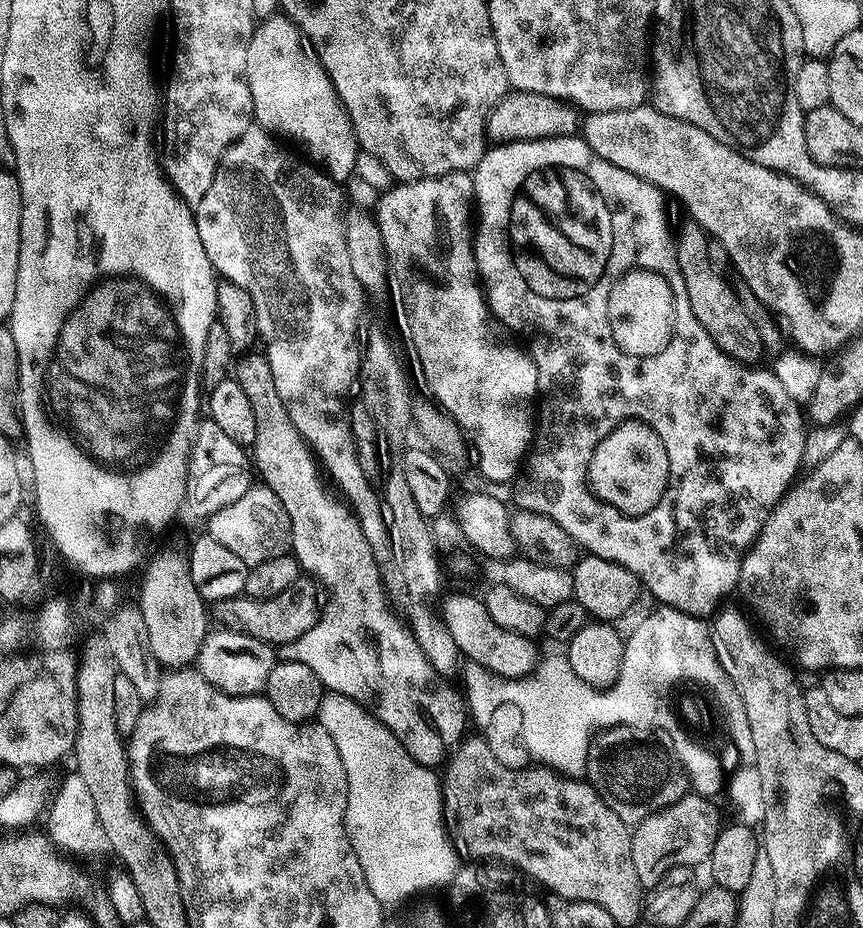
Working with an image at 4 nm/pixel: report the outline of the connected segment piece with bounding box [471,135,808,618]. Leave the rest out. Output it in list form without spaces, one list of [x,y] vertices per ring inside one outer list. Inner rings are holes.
[[[579,135],[555,136],[550,140],[516,140],[512,144],[496,144],[495,146],[489,147],[487,151],[485,151],[484,156],[477,162],[474,171],[471,173],[471,178],[472,195],[474,197],[474,212],[475,215],[476,212],[478,215],[480,215],[480,221],[475,221],[474,224],[476,271],[479,279],[486,285],[486,299],[488,302],[488,307],[491,315],[495,317],[499,323],[501,320],[501,322],[505,324],[503,327],[507,329],[509,333],[517,332],[517,334],[525,340],[523,343],[526,345],[526,351],[528,355],[531,356],[534,366],[538,370],[538,386],[536,387],[536,391],[538,393],[538,427],[535,429],[532,438],[532,446],[528,449],[528,455],[514,481],[514,487],[516,487],[516,489],[513,490],[512,496],[514,499],[516,499],[515,507],[517,509],[525,508],[534,514],[542,514],[546,518],[554,518],[554,522],[558,522],[558,526],[562,526],[562,530],[566,530],[566,534],[570,534],[570,538],[576,541],[577,545],[579,545],[579,547],[583,549],[585,553],[597,556],[598,558],[606,558],[610,562],[618,562],[618,566],[626,566],[626,570],[630,570],[630,574],[634,574],[640,579],[643,591],[647,593],[647,595],[649,592],[649,594],[656,599],[656,602],[659,602],[661,605],[663,605],[663,607],[673,608],[674,610],[685,612],[691,616],[698,616],[701,618],[711,617],[713,613],[715,613],[717,609],[723,605],[720,603],[722,603],[723,600],[731,594],[731,592],[735,593],[737,591],[740,582],[740,567],[744,561],[745,552],[752,547],[752,543],[758,538],[758,534],[762,530],[762,526],[766,522],[766,518],[771,514],[773,508],[776,507],[776,503],[783,498],[783,496],[788,492],[789,488],[792,487],[794,481],[797,479],[798,473],[801,471],[802,465],[804,464],[804,443],[806,442],[808,434],[806,431],[806,416],[802,411],[801,405],[796,403],[793,398],[790,398],[790,396],[786,394],[785,387],[782,386],[782,383],[780,383],[772,370],[769,370],[767,367],[764,369],[760,368],[761,366],[749,366],[740,363],[739,360],[730,358],[725,352],[723,352],[722,349],[720,349],[720,347],[718,347],[718,345],[716,345],[714,338],[710,338],[710,334],[706,330],[702,330],[702,322],[692,322],[692,326],[690,326],[690,318],[688,318],[688,322],[684,322],[684,326],[680,326],[680,328],[678,328],[678,330],[686,330],[686,336],[690,336],[690,338],[688,338],[690,342],[678,342],[678,350],[672,350],[672,358],[690,358],[690,360],[672,360],[672,366],[660,366],[660,372],[644,372],[644,374],[642,374],[642,372],[636,372],[636,360],[628,360],[626,356],[622,356],[622,354],[620,354],[620,352],[614,348],[614,344],[612,344],[612,336],[610,336],[610,328],[608,328],[610,324],[606,322],[606,316],[608,316],[608,304],[612,306],[614,302],[620,302],[620,300],[622,300],[620,296],[612,296],[612,300],[608,300],[608,296],[610,296],[610,286],[618,288],[618,282],[614,282],[614,280],[620,280],[620,278],[622,278],[622,272],[624,272],[626,268],[630,268],[630,266],[648,268],[648,278],[644,278],[644,280],[642,280],[642,278],[632,278],[632,282],[630,282],[630,278],[624,278],[624,292],[626,292],[626,294],[624,294],[624,302],[634,302],[634,300],[636,300],[636,288],[638,288],[640,284],[642,284],[642,286],[640,286],[640,292],[638,292],[640,296],[642,296],[642,290],[644,290],[644,288],[648,290],[648,286],[650,286],[654,280],[656,280],[656,284],[658,284],[658,280],[660,280],[660,278],[658,278],[658,276],[656,276],[652,270],[660,270],[660,274],[664,272],[664,276],[668,276],[668,282],[678,282],[676,275],[679,274],[680,271],[678,270],[678,258],[676,257],[674,228],[671,228],[671,226],[668,225],[668,216],[666,213],[664,213],[664,200],[666,201],[666,193],[664,193],[661,188],[654,186],[650,182],[646,182],[642,178],[638,178],[634,174],[630,174],[630,170],[622,170],[622,166],[614,166],[614,162],[606,162],[606,158],[602,158],[598,154],[594,154],[594,150],[590,150],[590,146]],[[616,422],[646,424],[646,426],[648,426],[648,428],[650,428],[650,430],[652,430],[652,432],[654,432],[654,434],[660,438],[660,444],[664,444],[664,442],[668,444],[668,450],[670,450],[670,456],[672,456],[670,492],[668,492],[668,494],[666,494],[666,496],[664,496],[660,502],[656,502],[656,508],[654,508],[650,514],[644,514],[644,516],[640,516],[638,520],[624,520],[624,518],[620,518],[620,516],[618,516],[618,514],[616,514],[612,508],[608,508],[608,506],[600,506],[598,502],[594,502],[594,500],[592,500],[592,498],[586,494],[586,490],[584,490],[584,482],[582,482],[582,480],[584,480],[584,468],[586,468],[586,464],[588,464],[588,462],[592,462],[592,460],[594,460],[594,454],[596,454],[596,450],[598,450],[598,448],[594,448],[594,446],[596,446],[596,442],[598,442],[598,440],[600,440],[600,436],[602,436],[602,434],[604,434],[604,432],[606,432],[610,426],[614,426]]]

